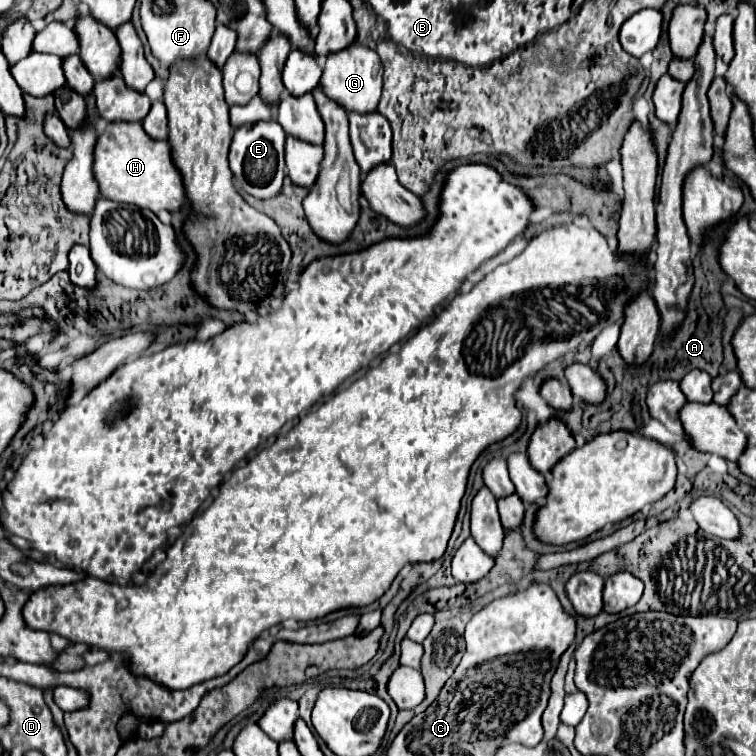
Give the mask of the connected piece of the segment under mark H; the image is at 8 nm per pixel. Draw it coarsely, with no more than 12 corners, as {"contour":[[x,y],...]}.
{"contour":[[107,123],[93,171],[101,195],[159,213],[185,201],[167,141]]}

